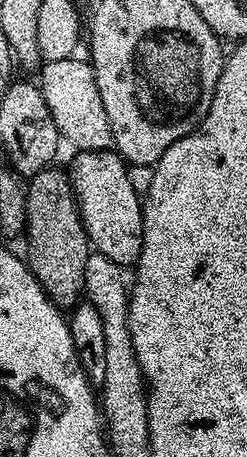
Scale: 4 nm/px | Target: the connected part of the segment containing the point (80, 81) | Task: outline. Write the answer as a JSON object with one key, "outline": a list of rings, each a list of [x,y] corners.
{"outline":[[[72,56],[44,63],[38,73],[38,86],[54,118],[55,127],[67,144],[69,142],[79,151],[109,150],[112,147],[112,130],[98,92],[97,78],[91,62],[80,58]]]}

